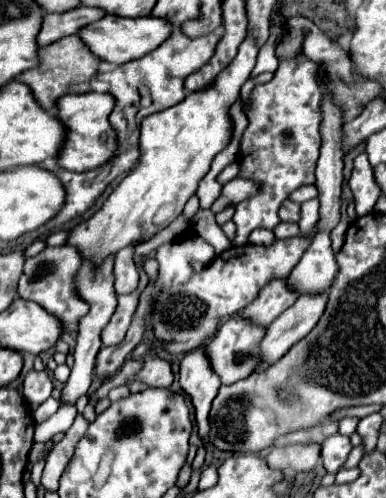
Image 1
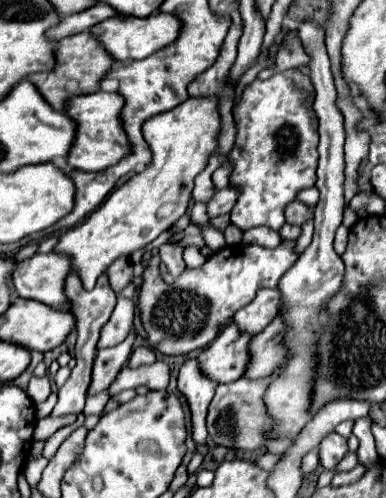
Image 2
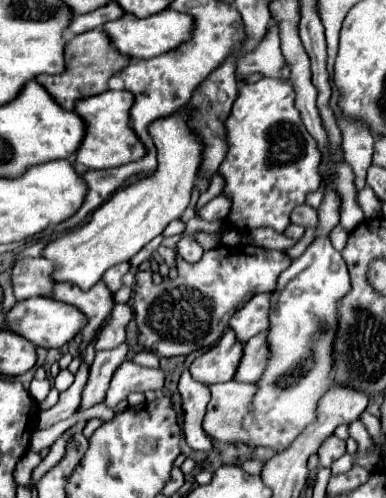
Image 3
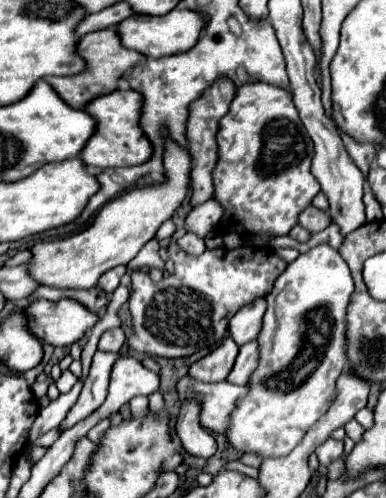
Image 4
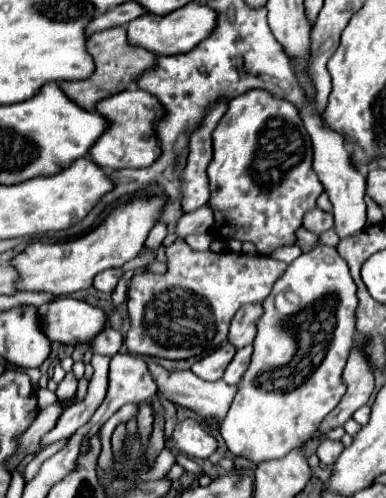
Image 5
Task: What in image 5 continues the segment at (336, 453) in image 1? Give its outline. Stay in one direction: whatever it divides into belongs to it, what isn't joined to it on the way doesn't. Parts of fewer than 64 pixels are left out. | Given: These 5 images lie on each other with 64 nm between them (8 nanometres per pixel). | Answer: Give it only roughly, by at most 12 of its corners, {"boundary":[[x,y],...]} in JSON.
{"boundary":[[322,440],[316,454],[330,466],[344,450],[342,442]]}

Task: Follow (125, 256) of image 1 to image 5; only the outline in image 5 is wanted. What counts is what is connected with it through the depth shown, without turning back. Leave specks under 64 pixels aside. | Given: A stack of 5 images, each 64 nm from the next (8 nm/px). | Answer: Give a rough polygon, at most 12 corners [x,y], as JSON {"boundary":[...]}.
{"boundary":[[122,268],[100,272],[94,278],[94,288],[114,292],[124,276]]}

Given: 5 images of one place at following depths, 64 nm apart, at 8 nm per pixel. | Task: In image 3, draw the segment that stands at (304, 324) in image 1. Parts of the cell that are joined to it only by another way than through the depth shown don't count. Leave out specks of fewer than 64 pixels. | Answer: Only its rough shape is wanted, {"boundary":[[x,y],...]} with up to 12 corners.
{"boundary":[[268,332],[244,344],[234,380],[256,382],[268,366]]}

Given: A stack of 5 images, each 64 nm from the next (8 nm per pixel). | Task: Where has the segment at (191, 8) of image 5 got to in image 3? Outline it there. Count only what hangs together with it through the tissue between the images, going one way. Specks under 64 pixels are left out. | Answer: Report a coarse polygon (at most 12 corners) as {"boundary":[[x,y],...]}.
{"boundary":[[124,14],[102,26],[130,58],[164,54],[192,32],[192,16]]}

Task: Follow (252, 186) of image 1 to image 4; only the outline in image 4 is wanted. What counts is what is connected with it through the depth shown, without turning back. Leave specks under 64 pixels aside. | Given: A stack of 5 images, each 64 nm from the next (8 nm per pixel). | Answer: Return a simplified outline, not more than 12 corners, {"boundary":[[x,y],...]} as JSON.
{"boundary":[[210,198],[186,218],[190,232],[204,238],[224,216]]}

